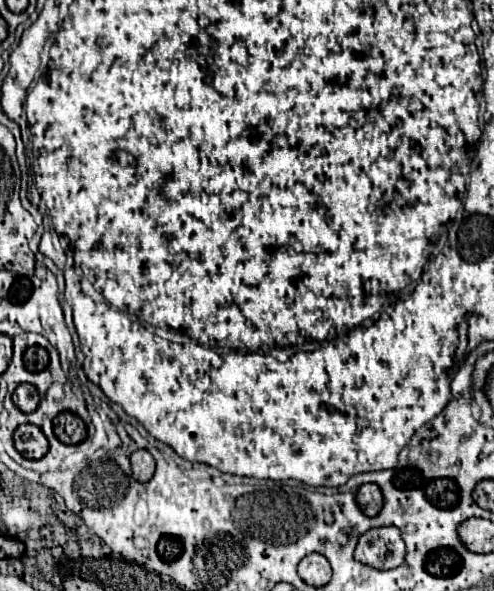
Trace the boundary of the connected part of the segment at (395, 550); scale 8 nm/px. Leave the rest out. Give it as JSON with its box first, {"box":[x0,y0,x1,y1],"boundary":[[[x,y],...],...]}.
{"box":[354,527,406,569],"boundary":[[[376,527],[366,531],[354,551],[354,559],[358,563],[370,565],[374,569],[392,569],[398,567],[406,557],[406,545],[402,541],[400,529]]]}

